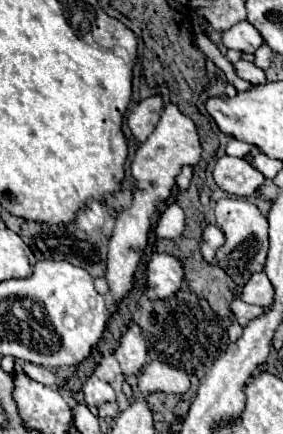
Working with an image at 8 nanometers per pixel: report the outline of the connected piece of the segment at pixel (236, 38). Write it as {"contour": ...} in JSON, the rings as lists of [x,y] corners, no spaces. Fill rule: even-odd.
{"contour":[[[246,20],[238,22],[230,30],[226,30],[222,34],[222,40],[224,40],[226,48],[232,48],[232,50],[238,50],[244,54],[254,54],[264,44],[262,34]]]}

